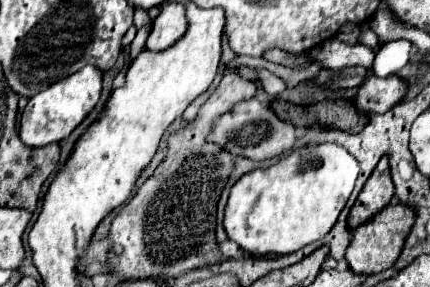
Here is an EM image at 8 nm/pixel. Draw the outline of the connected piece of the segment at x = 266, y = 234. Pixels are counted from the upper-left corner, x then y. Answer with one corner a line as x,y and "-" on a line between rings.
321,143
293,149
275,165
245,173
229,191
225,231
245,253
289,255
325,237
345,207
361,167
341,145

